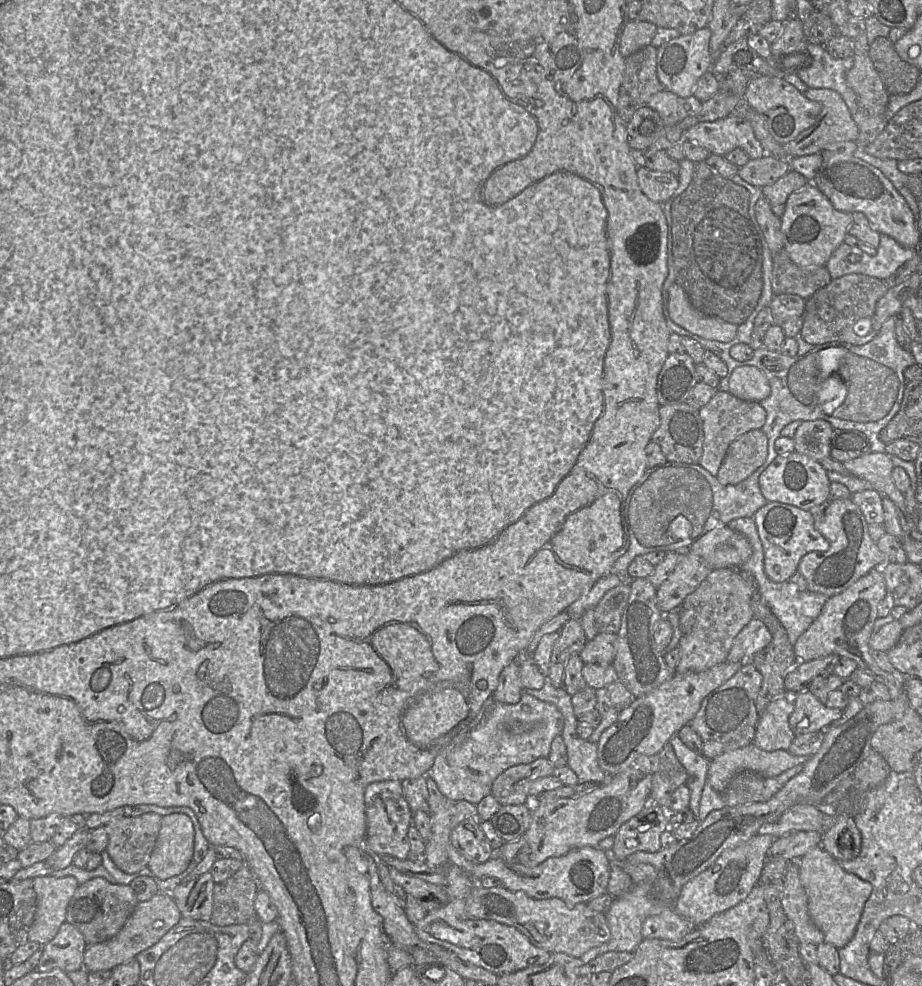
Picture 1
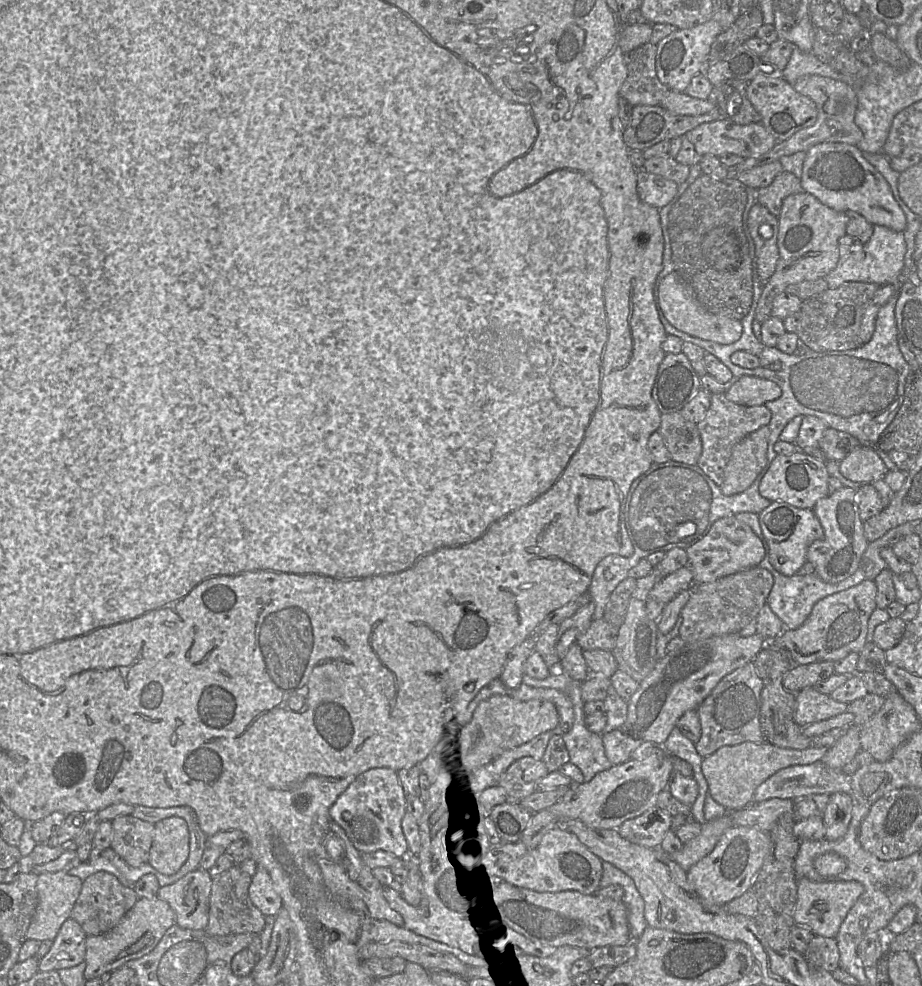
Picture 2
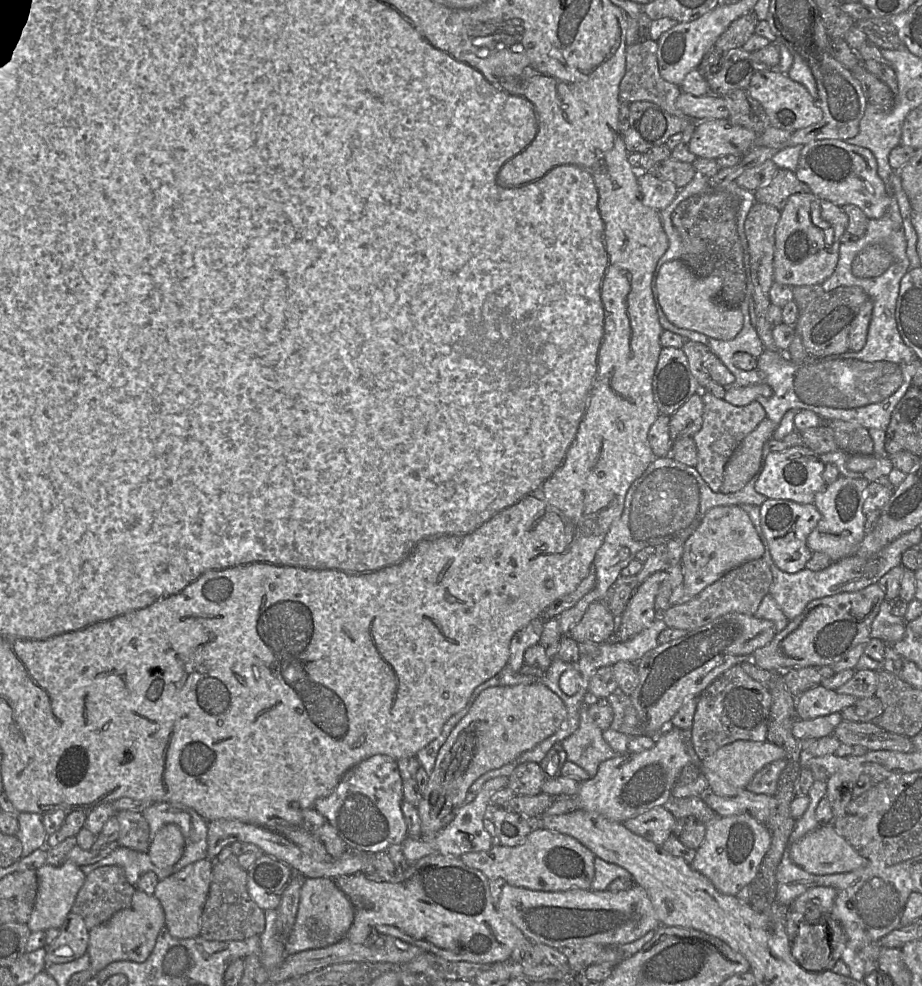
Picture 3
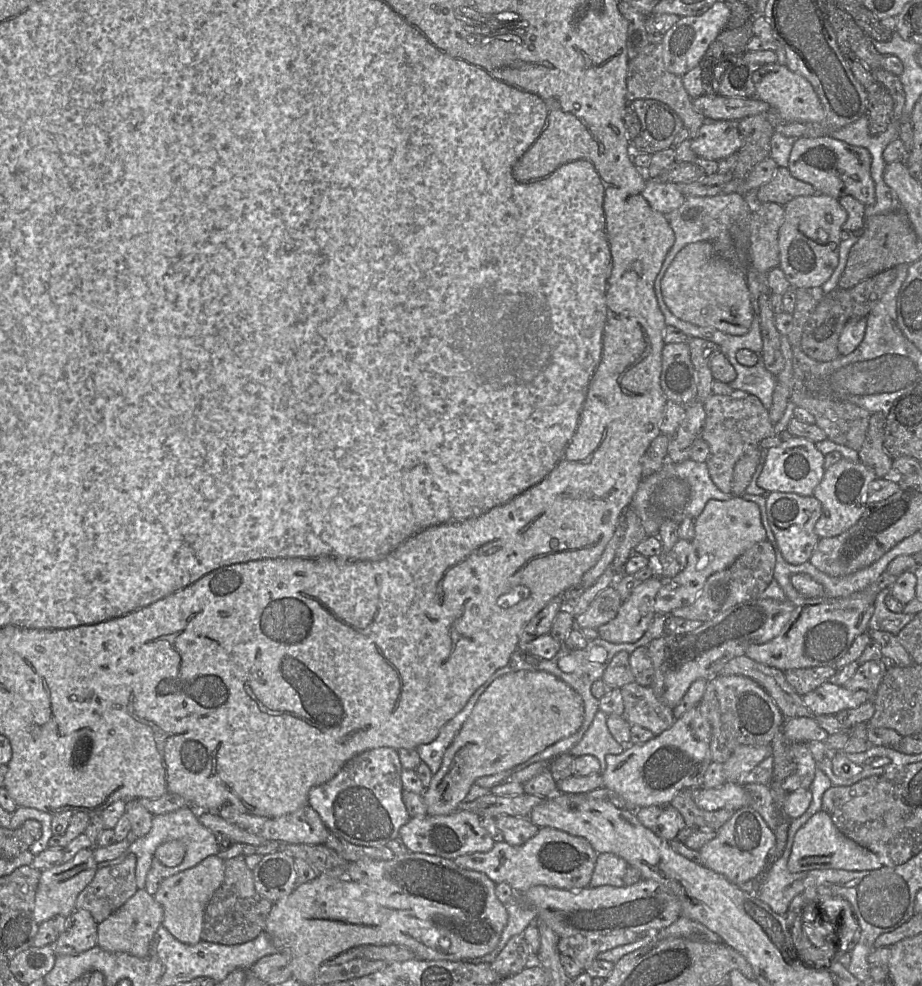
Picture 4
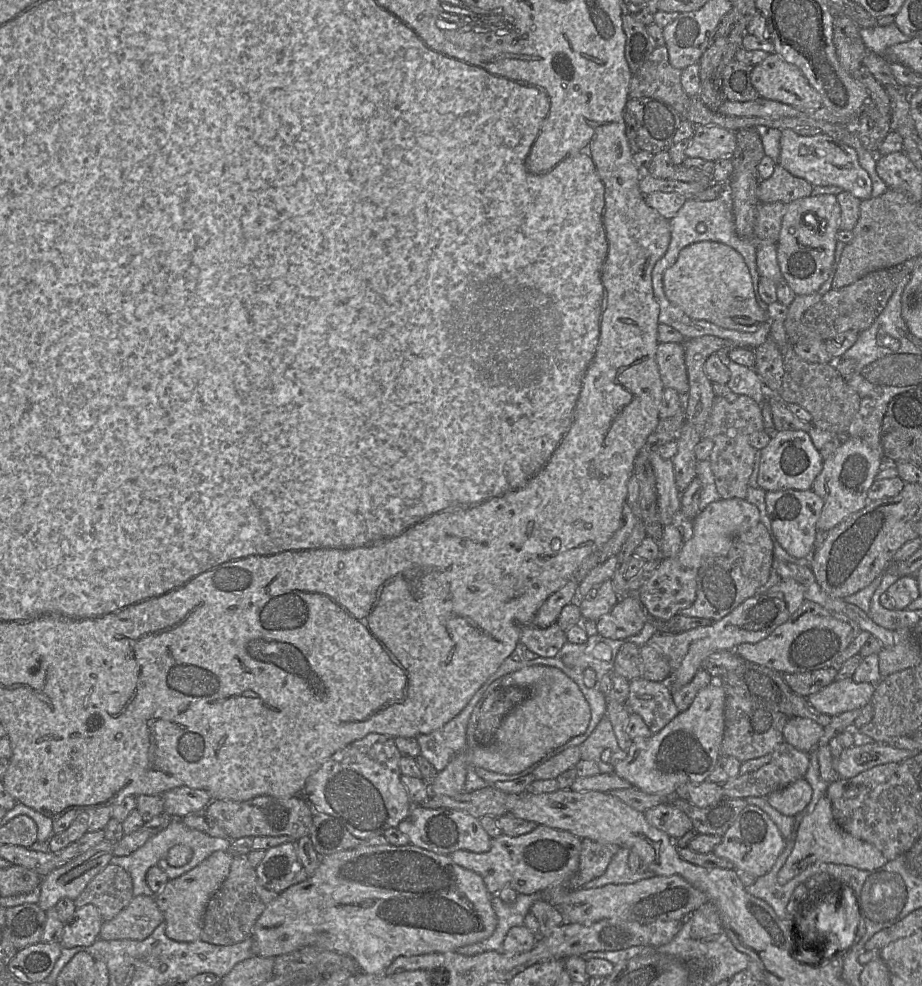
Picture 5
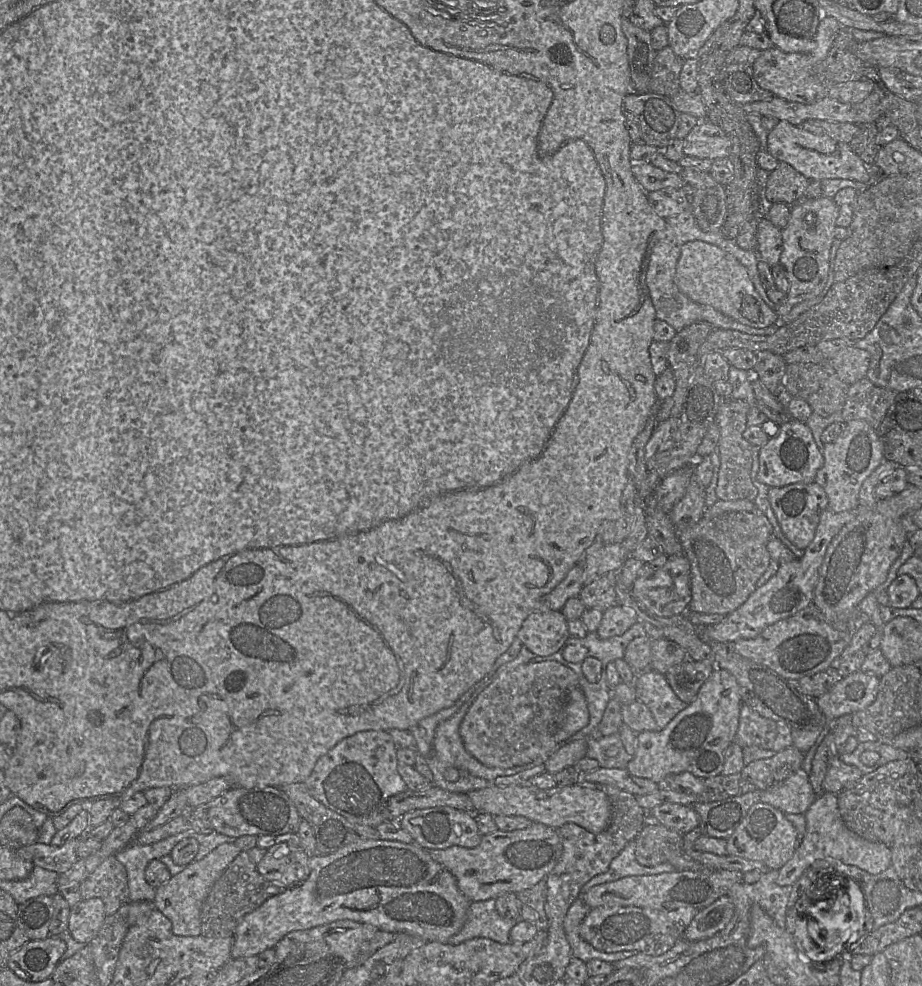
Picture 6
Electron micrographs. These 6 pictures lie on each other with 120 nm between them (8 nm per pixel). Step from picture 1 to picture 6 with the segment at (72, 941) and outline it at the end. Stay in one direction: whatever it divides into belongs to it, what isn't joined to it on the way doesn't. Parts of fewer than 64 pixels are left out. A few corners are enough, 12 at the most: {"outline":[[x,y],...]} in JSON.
{"outline":[[100,898],[71,907],[67,930],[89,944],[105,918]]}

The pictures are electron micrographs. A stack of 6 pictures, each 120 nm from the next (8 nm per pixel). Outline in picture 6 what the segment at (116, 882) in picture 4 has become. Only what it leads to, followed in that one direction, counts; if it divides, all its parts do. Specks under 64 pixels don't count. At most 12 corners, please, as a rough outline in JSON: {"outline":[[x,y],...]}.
{"outline":[[115,855],[81,882],[82,900],[100,898],[105,915],[129,901],[128,875]]}

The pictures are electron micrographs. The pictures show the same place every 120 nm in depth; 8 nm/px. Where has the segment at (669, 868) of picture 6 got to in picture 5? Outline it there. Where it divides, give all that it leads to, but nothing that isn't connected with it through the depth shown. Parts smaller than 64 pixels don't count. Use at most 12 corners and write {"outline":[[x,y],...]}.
{"outline":[[620,848],[605,873],[582,888],[631,884],[655,876],[632,871],[629,849]]}

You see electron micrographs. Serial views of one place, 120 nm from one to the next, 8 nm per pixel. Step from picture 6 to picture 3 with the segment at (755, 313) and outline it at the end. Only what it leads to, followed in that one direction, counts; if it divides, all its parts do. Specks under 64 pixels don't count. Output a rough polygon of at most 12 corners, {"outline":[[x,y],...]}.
{"outline":[[664,263],[659,301],[670,322],[732,340],[740,307],[718,301],[720,277]]}

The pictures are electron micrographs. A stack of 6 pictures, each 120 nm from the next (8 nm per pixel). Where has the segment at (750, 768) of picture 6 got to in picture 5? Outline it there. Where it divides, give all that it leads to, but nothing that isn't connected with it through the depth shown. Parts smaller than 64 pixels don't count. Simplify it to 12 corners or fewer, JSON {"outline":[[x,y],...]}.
{"outline":[[782,742],[771,761],[722,784],[767,797],[805,777],[809,753]]}

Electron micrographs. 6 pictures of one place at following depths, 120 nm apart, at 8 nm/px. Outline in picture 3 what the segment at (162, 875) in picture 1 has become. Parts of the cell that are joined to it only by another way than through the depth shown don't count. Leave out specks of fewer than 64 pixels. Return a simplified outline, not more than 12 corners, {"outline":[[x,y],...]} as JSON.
{"outline":[[170,823],[158,830],[147,853],[155,866],[180,860],[185,841]]}

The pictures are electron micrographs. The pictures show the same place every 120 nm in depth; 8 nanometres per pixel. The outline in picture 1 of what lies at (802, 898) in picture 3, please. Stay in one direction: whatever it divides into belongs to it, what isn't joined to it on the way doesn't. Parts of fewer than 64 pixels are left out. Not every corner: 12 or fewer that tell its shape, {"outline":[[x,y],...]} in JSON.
{"outline":[[822,847],[798,861],[812,922],[837,949],[872,885]]}

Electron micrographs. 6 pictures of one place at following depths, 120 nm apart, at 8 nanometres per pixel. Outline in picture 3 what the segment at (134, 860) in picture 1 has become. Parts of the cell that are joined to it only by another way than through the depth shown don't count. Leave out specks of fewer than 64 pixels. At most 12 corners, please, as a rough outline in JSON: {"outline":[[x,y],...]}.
{"outline":[[141,812],[115,813],[118,844],[139,852],[150,846],[150,828]]}

